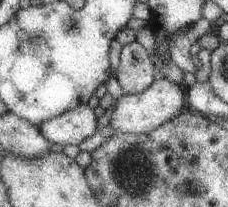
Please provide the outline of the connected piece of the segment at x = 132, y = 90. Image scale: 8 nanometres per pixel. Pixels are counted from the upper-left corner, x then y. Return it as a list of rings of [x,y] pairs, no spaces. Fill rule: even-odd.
[[[141,40],[123,48],[116,78],[124,93],[132,95],[145,92],[159,78],[155,60]]]

